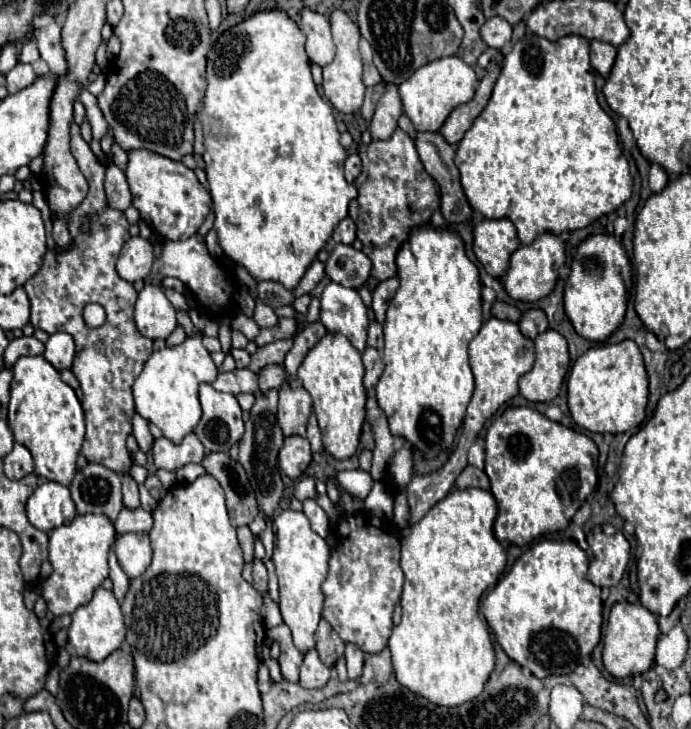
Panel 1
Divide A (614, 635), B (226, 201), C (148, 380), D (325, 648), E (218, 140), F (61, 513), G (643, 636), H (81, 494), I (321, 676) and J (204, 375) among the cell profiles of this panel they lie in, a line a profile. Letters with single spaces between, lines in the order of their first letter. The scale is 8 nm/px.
A G
B E
C J
D
F
H
I

